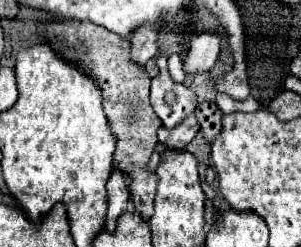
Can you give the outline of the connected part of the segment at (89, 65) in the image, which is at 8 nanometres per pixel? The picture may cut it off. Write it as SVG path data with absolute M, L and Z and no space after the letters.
M51 17L51 19L53 21L41 29L43 37L51 41L51 45L59 49L69 61L77 63L87 73L91 73L103 91L103 109L117 137L117 149L113 155L113 163L119 165L119 169L127 173L130 181L128 190L132 193L135 211L139 211L149 221L151 213L154 213L158 176L155 171L147 167L147 161L150 160L151 153L157 145L157 127L161 125L157 113L151 109L151 103L149 103L151 79L147 77L143 67L131 61L129 39L123 39L107 31L105 27L91 25L87 21L61 19L61 17Z

